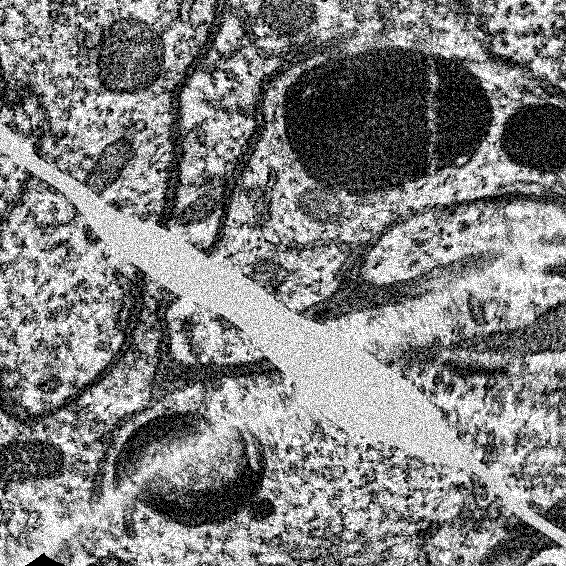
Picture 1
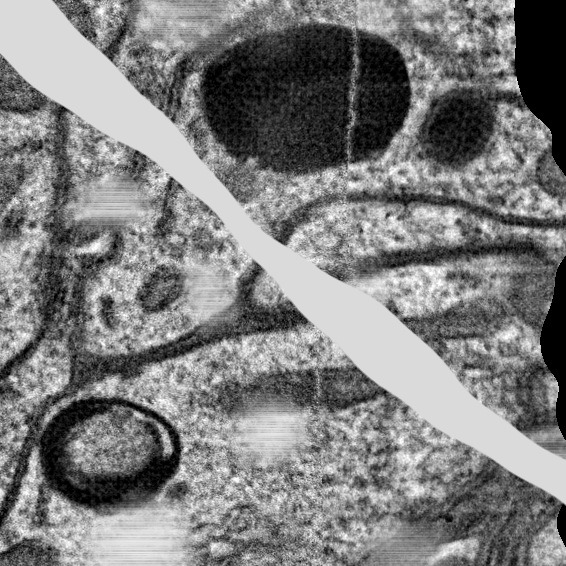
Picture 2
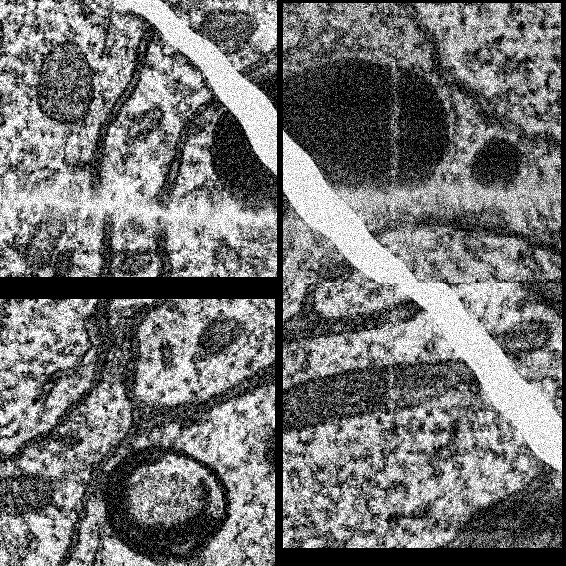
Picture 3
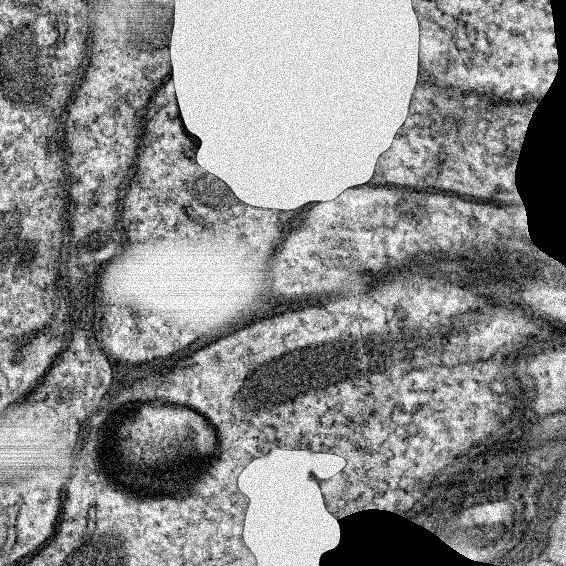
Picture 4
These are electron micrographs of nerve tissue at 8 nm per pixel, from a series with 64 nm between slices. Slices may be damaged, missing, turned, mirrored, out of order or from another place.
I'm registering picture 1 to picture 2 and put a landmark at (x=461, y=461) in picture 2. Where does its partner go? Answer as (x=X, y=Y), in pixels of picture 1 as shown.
(x=559, y=463)

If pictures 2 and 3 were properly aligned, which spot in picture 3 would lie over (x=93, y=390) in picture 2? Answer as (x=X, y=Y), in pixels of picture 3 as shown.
(x=152, y=437)

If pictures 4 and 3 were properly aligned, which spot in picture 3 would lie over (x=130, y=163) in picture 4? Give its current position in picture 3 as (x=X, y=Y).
(x=153, y=194)

